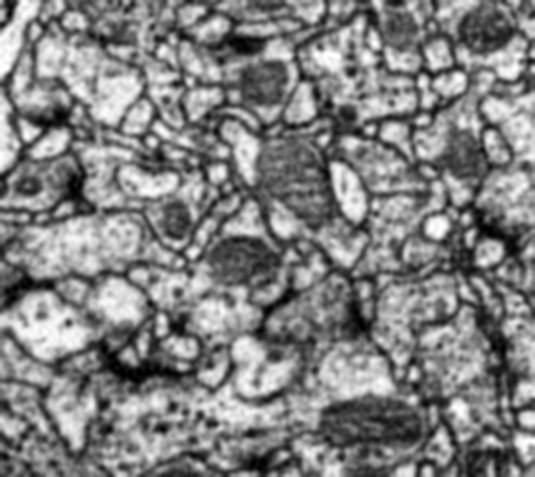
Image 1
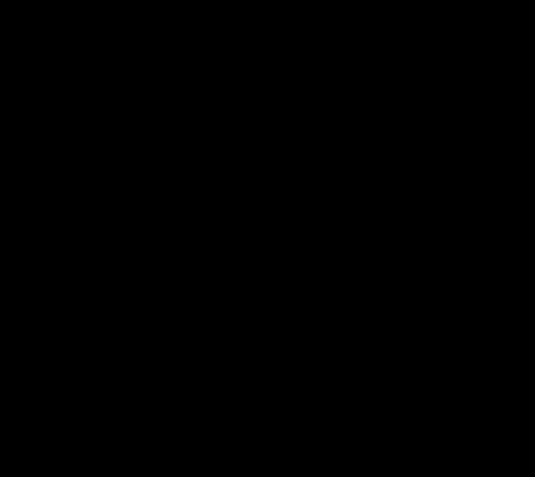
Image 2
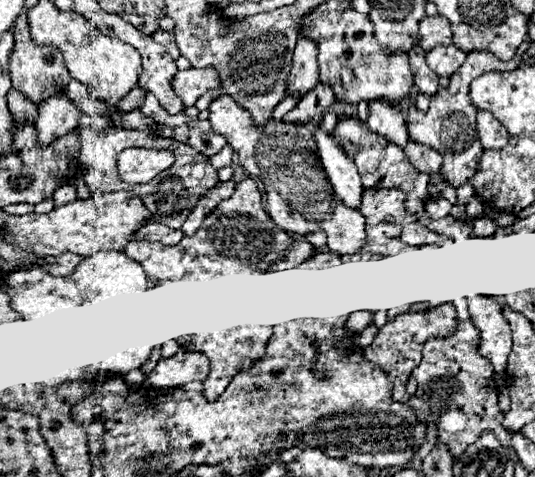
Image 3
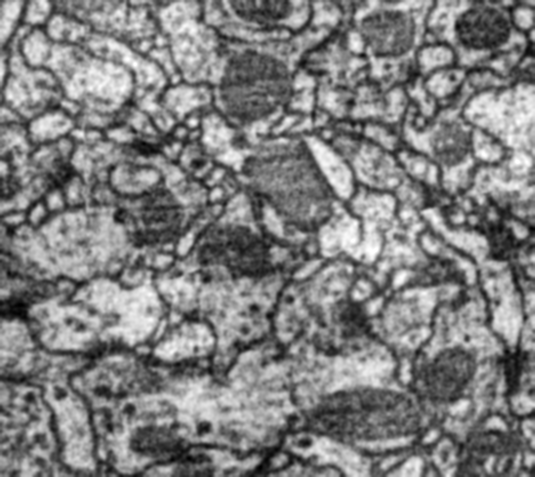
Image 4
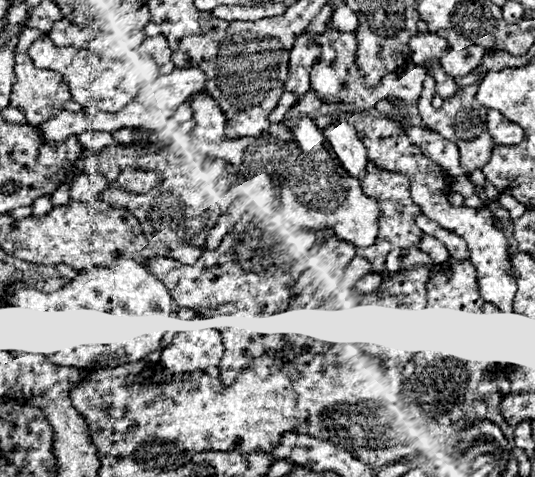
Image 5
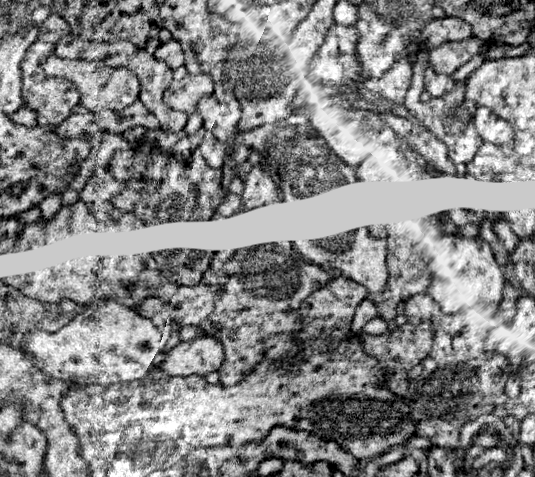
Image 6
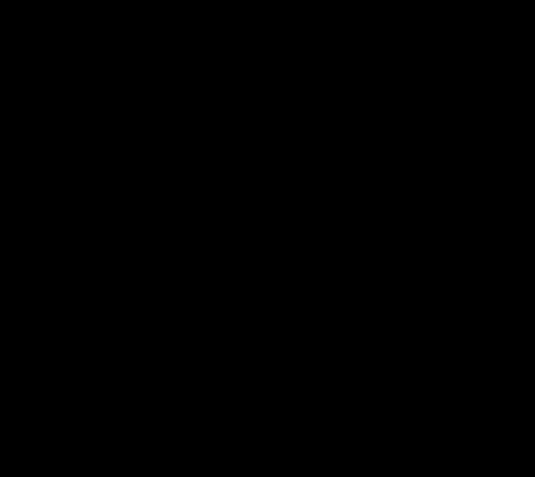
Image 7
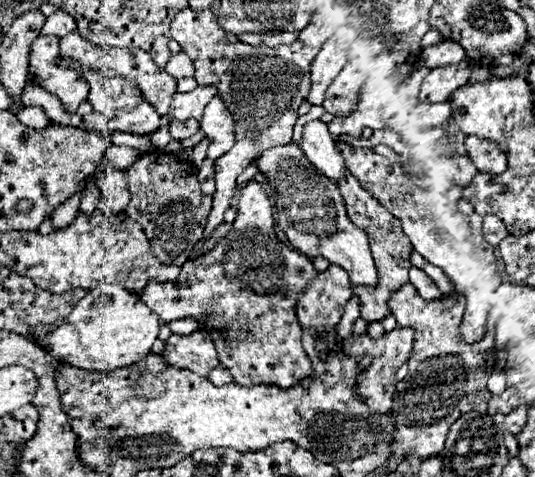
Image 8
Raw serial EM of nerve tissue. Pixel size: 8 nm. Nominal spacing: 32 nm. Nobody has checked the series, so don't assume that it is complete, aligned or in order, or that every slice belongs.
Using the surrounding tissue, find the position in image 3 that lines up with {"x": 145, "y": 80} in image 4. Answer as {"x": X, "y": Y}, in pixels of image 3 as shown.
{"x": 152, "y": 64}

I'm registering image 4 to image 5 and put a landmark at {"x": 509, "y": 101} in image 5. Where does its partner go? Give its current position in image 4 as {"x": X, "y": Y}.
{"x": 492, "y": 120}

